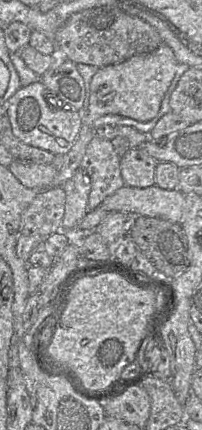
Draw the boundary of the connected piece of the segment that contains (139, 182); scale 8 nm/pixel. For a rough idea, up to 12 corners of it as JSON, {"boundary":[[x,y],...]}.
{"boundary":[[143,149],[120,158],[125,186],[155,185],[157,164]]}

